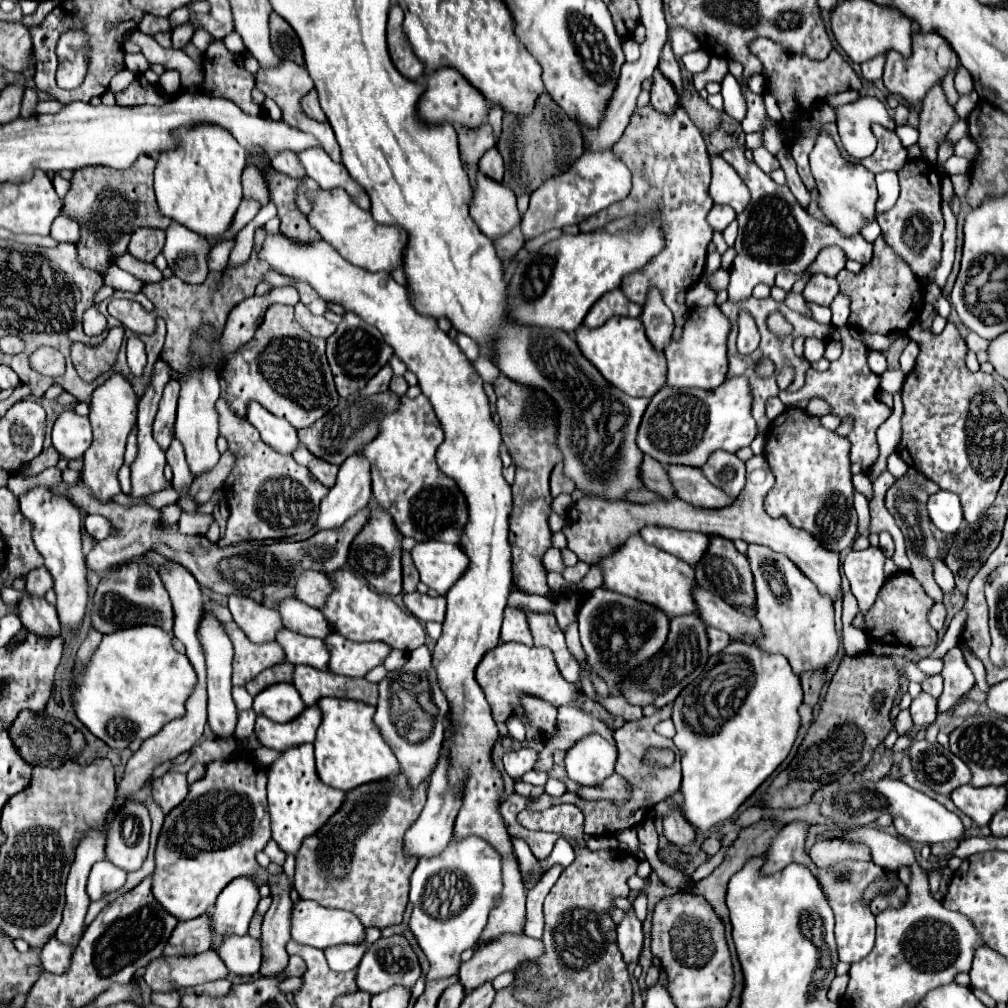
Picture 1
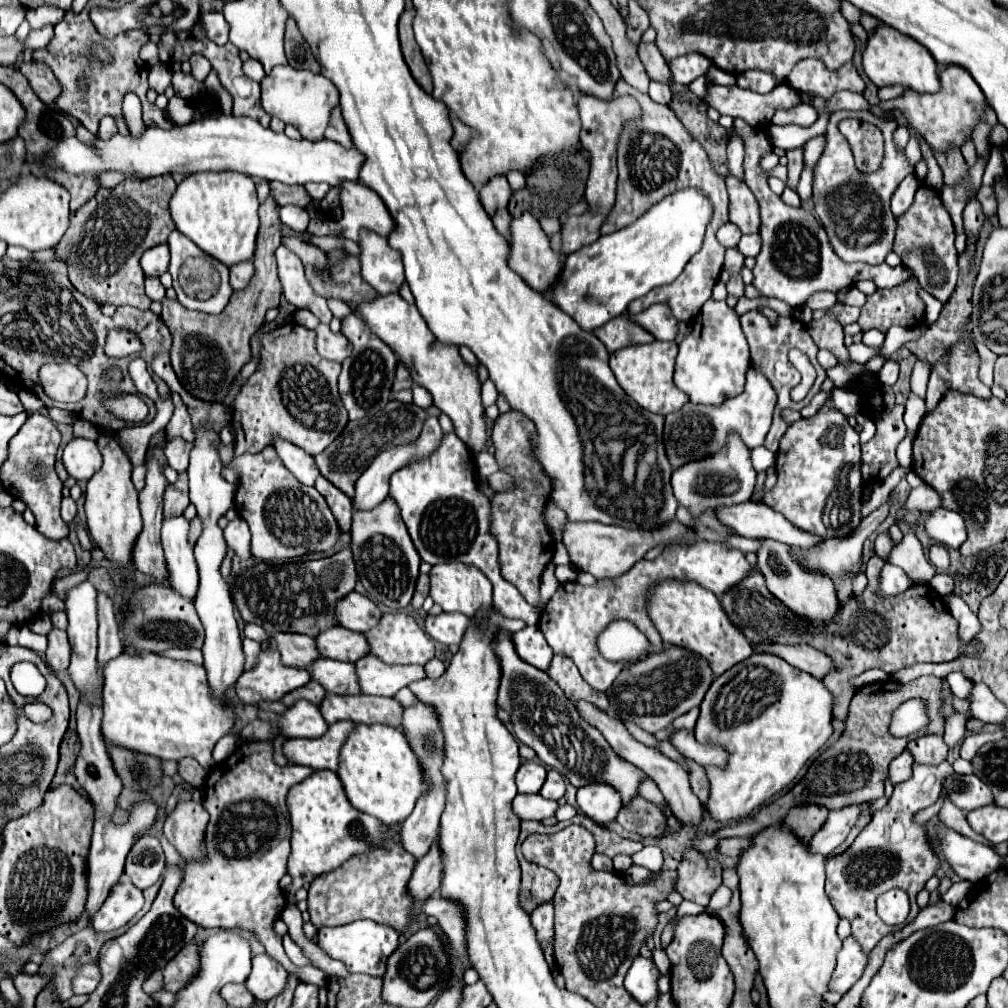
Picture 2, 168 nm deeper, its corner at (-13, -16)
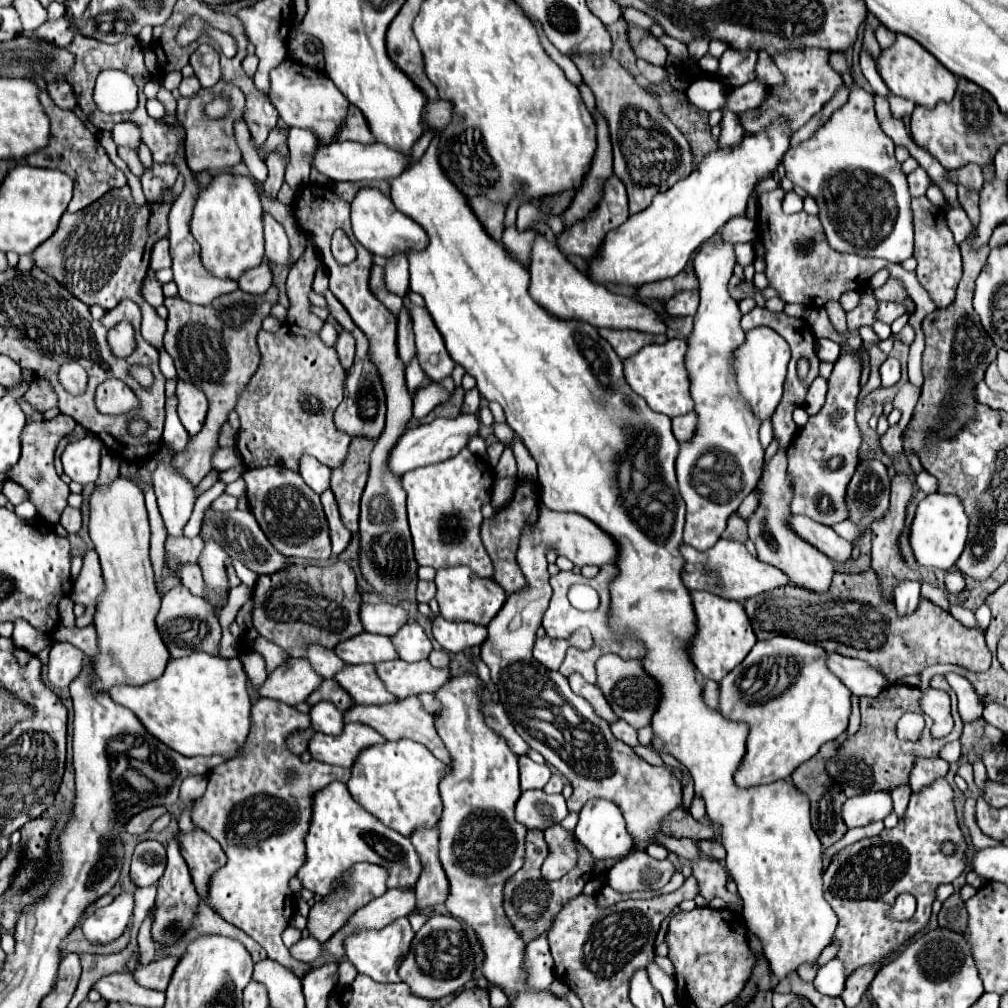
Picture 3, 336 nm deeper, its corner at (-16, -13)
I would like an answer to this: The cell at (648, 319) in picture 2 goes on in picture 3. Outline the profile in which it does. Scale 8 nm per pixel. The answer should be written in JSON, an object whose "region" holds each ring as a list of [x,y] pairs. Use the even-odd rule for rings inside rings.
{"region":[[[542,235],[536,237],[536,243],[532,247],[532,263],[530,263],[530,297],[550,311],[554,317],[560,317],[562,321],[588,321],[596,329],[600,327],[612,327],[612,329],[636,329],[636,331],[648,331],[648,333],[666,333],[666,325],[658,319],[658,315],[624,295],[614,295],[606,287],[592,283],[586,275],[582,275],[562,253],[556,245],[548,243]]]}

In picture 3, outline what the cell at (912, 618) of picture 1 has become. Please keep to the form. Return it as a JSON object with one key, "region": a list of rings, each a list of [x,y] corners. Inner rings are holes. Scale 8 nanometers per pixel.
{"region":[[[866,571],[862,575],[836,573],[830,589],[824,593],[812,593],[808,589],[800,589],[798,585],[786,585],[748,599],[744,609],[748,611],[758,639],[788,635],[802,641],[824,641],[826,651],[866,659],[892,683],[906,675],[922,673],[926,667],[936,663],[952,663],[972,673],[982,673],[988,669],[992,659],[982,631],[966,629],[950,613],[926,599],[920,601],[916,613],[900,617],[894,603],[880,597],[880,585],[874,571]],[[838,641],[870,641],[870,651]]]}

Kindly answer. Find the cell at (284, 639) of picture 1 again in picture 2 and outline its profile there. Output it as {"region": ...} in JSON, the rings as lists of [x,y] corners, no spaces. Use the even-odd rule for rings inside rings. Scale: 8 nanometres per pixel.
{"region":[[[317,658],[313,664],[307,668],[311,678],[317,680],[327,694],[357,694],[359,684],[357,684],[357,674],[355,666],[351,662],[337,662],[329,658]]]}

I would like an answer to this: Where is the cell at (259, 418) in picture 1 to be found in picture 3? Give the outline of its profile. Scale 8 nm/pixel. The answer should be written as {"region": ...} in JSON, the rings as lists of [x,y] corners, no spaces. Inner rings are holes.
{"region":[[[302,457],[300,475],[306,481],[306,485],[312,491],[316,491],[318,495],[322,495],[326,489],[330,489],[330,469],[312,457]]]}

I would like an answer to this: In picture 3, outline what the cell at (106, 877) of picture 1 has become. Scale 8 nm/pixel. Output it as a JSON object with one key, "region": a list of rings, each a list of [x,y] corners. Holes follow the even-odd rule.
{"region":[[[120,893],[110,905],[96,909],[94,915],[82,921],[84,937],[90,943],[100,945],[116,941],[124,933],[132,917],[132,909],[134,909],[134,897],[128,893]]]}

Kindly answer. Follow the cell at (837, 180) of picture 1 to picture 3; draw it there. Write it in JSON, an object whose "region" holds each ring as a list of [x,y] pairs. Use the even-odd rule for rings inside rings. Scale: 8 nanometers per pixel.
{"region":[[[856,83],[850,89],[848,101],[832,113],[832,117],[798,147],[790,147],[784,155],[786,177],[806,189],[820,207],[820,221],[826,239],[832,249],[840,253],[854,253],[860,257],[882,257],[892,263],[902,263],[912,257],[914,231],[912,231],[912,209],[906,175],[900,171],[900,163],[894,157],[894,143],[882,131],[874,111],[874,95],[866,93]]]}

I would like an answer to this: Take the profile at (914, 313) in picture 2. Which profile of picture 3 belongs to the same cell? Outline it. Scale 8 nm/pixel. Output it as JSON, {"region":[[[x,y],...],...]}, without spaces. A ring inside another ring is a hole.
{"region":[[[880,301],[878,305],[878,313],[876,313],[876,319],[878,321],[884,321],[888,325],[892,325],[900,315],[906,313],[906,307],[900,305],[900,303],[888,303],[888,301]]]}

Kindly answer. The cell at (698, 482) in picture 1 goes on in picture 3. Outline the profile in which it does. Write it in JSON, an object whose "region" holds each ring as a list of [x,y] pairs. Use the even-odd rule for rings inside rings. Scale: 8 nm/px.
{"region":[[[794,515],[790,519],[790,527],[832,561],[848,563],[852,559],[852,543],[834,533],[832,527],[816,523],[804,515]]]}

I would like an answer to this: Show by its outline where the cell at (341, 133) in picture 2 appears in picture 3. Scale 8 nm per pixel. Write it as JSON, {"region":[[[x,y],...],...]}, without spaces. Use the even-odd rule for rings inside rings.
{"region":[[[350,105],[346,125],[340,133],[340,141],[358,141],[358,143],[374,143],[376,139],[372,137],[372,131],[368,129],[368,123],[364,121],[364,115],[360,109]]]}

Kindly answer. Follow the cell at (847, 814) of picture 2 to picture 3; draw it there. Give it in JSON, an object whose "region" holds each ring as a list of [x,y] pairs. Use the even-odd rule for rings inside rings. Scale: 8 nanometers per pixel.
{"region":[[[864,793],[848,799],[842,807],[842,819],[848,829],[862,827],[872,821],[884,821],[892,813],[890,793]]]}

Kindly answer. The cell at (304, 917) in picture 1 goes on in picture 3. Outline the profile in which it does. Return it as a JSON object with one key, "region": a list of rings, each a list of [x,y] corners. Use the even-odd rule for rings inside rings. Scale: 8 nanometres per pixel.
{"region":[[[400,917],[380,931],[360,931],[358,935],[350,935],[344,943],[346,959],[358,969],[358,973],[366,973],[378,983],[400,983],[398,967],[400,961],[408,955],[412,939],[414,939],[414,931],[408,923],[408,917]]]}

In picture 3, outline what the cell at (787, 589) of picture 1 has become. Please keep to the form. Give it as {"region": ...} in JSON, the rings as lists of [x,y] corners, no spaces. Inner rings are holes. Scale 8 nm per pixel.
{"region":[[[782,449],[770,461],[764,463],[762,477],[756,485],[756,489],[760,491],[758,507],[748,517],[748,537],[756,545],[760,561],[782,569],[794,585],[822,593],[830,587],[834,567],[824,553],[820,553],[814,545],[808,545],[808,541],[804,541],[802,537],[796,537],[796,533],[792,533],[792,529],[788,527],[788,519],[792,517],[792,511],[790,511],[792,479],[788,477],[786,467],[788,467],[788,459],[786,459],[786,451]]]}

